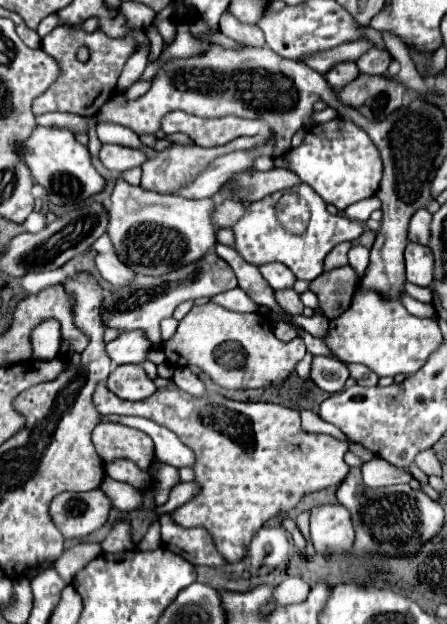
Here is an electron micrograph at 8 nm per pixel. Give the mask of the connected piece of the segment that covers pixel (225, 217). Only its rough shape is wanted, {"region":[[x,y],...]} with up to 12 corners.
{"region":[[224,197],[212,213],[214,227],[232,227],[242,215],[240,201]]}

